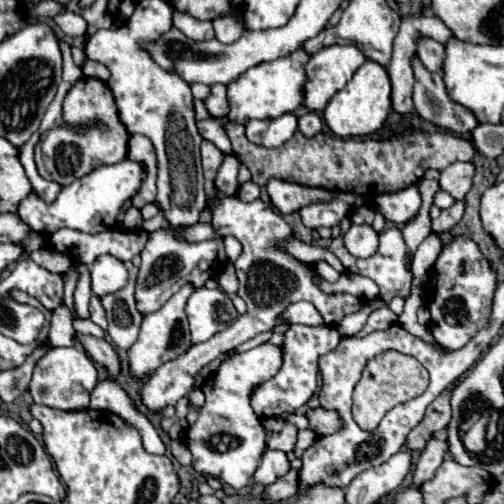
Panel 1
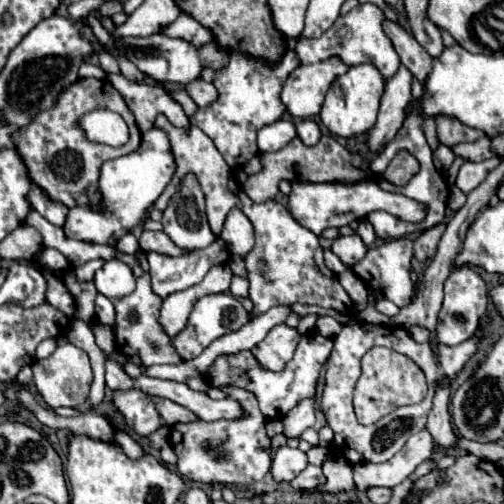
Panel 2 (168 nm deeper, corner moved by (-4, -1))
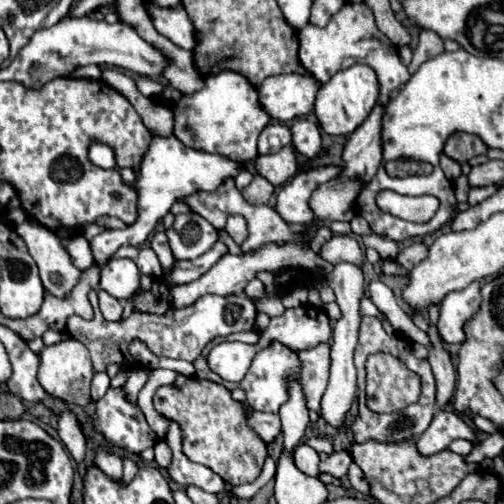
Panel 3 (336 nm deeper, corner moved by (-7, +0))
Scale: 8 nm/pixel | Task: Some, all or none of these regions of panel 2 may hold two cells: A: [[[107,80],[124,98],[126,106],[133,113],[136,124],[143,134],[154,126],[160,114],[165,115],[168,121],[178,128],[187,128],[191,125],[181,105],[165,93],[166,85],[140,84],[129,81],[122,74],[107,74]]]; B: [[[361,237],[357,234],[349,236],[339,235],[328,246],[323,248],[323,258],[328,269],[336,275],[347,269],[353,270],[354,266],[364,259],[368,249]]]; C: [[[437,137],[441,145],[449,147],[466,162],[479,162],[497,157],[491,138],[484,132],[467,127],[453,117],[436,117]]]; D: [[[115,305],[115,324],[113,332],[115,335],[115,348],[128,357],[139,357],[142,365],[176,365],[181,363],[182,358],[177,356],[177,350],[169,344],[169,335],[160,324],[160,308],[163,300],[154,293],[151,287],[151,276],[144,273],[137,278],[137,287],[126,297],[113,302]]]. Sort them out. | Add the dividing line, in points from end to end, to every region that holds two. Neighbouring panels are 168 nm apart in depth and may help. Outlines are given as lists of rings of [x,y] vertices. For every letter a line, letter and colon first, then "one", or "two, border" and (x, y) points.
A: one
B: two, border (328, 246), (337, 257), (347, 267)
C: two, border (485, 136), (478, 140), (459, 142), (451, 148)
D: one

